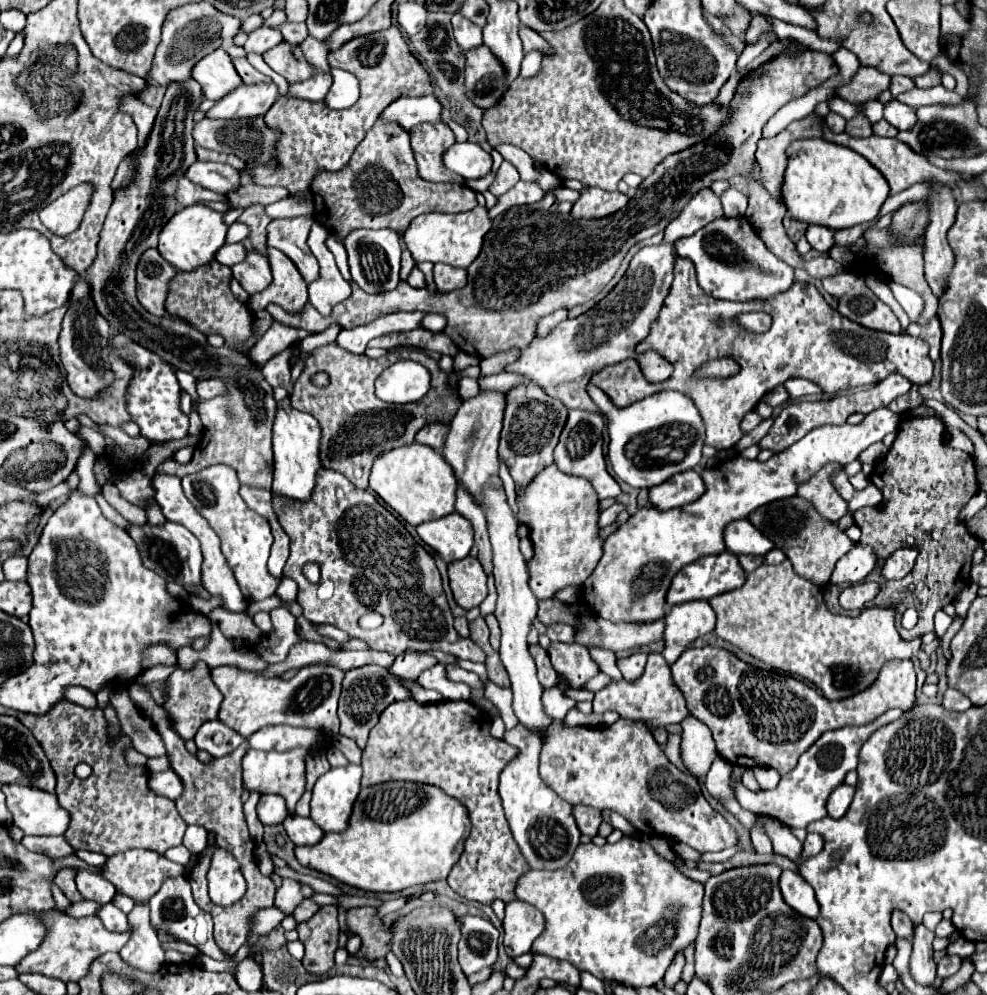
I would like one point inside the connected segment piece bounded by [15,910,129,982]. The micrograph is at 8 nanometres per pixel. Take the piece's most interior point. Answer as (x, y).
(70, 945)

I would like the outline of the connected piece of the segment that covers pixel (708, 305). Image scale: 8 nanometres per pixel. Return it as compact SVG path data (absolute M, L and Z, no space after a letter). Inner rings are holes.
M687 258L675 260L675 278L669 296L665 298L657 320L651 324L649 336L635 348L635 352L645 350L657 350L675 366L675 372L669 380L661 384L647 382L639 370L637 360L627 358L593 374L591 382L597 384L617 408L625 408L661 390L679 390L687 394L703 418L705 446L713 446L717 450L733 448L741 440L741 418L751 412L769 390L783 384L787 378L807 378L821 386L823 394L837 394L847 388L877 384L891 372L899 372L917 386L927 384L933 374L933 362L927 356L929 346L923 340L907 334L867 330L865 326L855 324L831 308L815 286L803 290L803 286L795 282L787 292L767 300L717 300L699 288L695 280L695 266ZM743 312L767 312L773 318L773 324L765 334L755 336L743 332L739 326L731 324L731 318ZM719 318L725 320L723 326L717 324ZM729 354L741 366L737 376L725 380L693 378L693 372L703 362Z

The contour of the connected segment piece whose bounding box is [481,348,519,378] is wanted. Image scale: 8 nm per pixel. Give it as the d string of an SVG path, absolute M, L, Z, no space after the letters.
M515 348L515 350L503 352L501 356L493 356L493 358L489 358L489 360L483 360L481 378L485 378L485 376L491 376L491 374L499 374L499 372L505 368L505 364L509 364L509 360L517 358L517 352L519 352L519 350Z

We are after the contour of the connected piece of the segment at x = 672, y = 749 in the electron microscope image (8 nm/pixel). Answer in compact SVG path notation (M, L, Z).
M669 734L667 744L663 746L663 752L665 752L665 756L669 756L669 760L673 764L677 764L677 768L683 768L681 758L679 758L679 742L681 742L681 736L679 734Z

